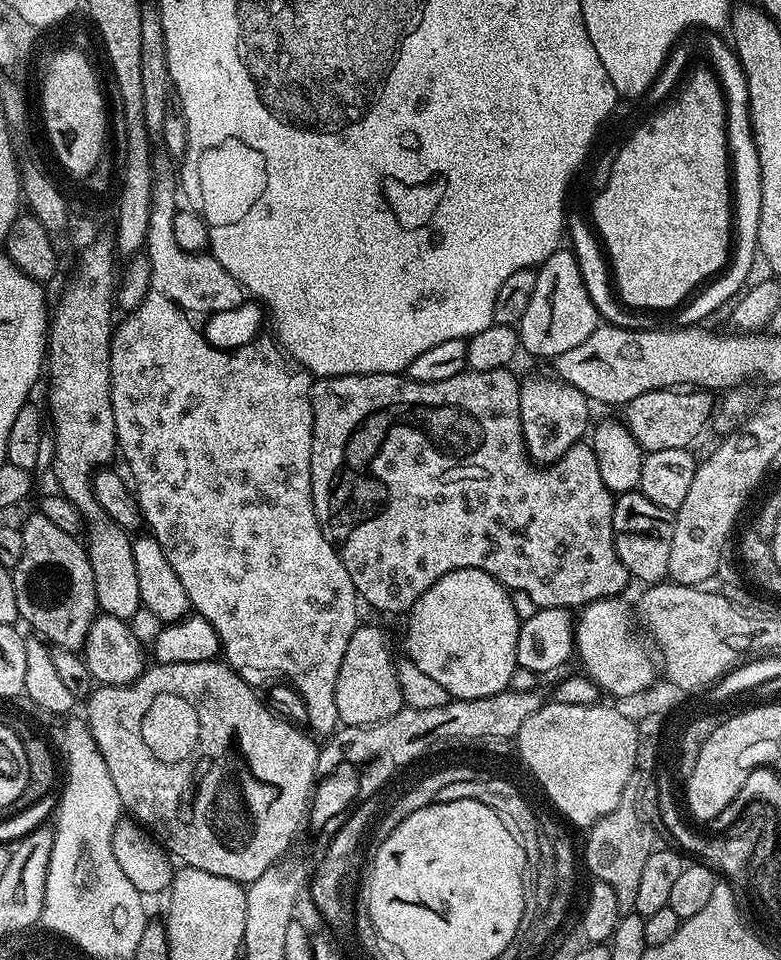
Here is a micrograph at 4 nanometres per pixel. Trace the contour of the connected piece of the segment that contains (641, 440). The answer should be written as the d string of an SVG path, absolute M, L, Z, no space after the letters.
M659 388L657 392L638 394L631 402L623 405L622 422L630 430L630 434L638 442L638 446L645 452L654 450L678 450L688 448L691 440L703 430L712 416L712 396L708 390L673 390L671 388Z

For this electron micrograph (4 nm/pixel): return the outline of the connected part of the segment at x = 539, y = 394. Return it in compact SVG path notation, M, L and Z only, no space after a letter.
M555 377L523 379L519 392L519 418L524 446L533 463L550 465L570 446L579 443L590 426L590 407L588 397L577 387L570 387Z

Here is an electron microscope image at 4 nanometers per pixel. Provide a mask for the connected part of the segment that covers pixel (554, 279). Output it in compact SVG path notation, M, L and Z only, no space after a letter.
M571 250L550 253L535 269L534 295L518 325L519 347L532 356L555 358L586 342L602 319L587 293L576 256Z

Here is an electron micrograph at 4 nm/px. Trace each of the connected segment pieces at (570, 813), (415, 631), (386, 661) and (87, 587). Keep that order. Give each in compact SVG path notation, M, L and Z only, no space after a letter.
M600 702L592 705L545 703L534 715L526 718L522 730L514 738L515 747L520 747L519 759L536 769L540 781L544 781L553 800L563 809L567 823L577 824L581 830L591 828L620 805L638 763L637 725L630 718L623 717L616 707L603 708L602 705Z
M454 570L438 578L438 582L434 582L434 586L430 586L430 590L426 590L426 594L422 594L422 598L414 602L411 612L407 613L407 659L412 660L422 674L434 678L438 686L444 687L449 697L458 700L486 698L505 691L517 667L516 647L521 621L521 617L516 616L511 598L509 589L482 570Z
M361 623L346 646L346 654L342 654L342 666L338 666L338 682L336 689L331 692L332 704L336 708L336 716L341 725L349 728L364 728L367 724L377 724L405 707L402 690L398 686L396 660L392 656L392 644L388 636L380 628L372 624Z
M38 510L33 511L33 516L25 518L20 533L22 534L22 558L18 561L18 566L12 569L14 598L18 598L20 620L28 623L33 633L39 634L55 647L80 652L86 642L86 634L90 630L92 621L98 615L94 570L90 566L87 547L81 541L79 544L73 533L54 526L54 522L50 522L50 518L46 518Z

